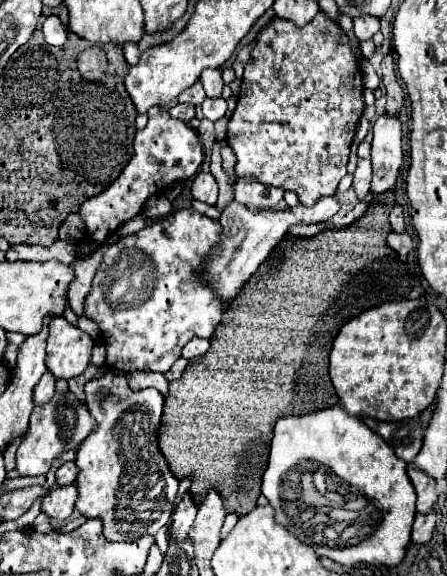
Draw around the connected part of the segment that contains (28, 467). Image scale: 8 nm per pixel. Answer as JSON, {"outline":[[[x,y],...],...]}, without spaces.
{"outline":[[[56,393],[44,407],[36,407],[32,411],[30,429],[18,447],[16,471],[20,475],[46,475],[52,467],[52,459],[70,449],[70,445],[80,445],[94,427],[94,419],[90,417],[88,409],[80,405],[74,393]]]}

